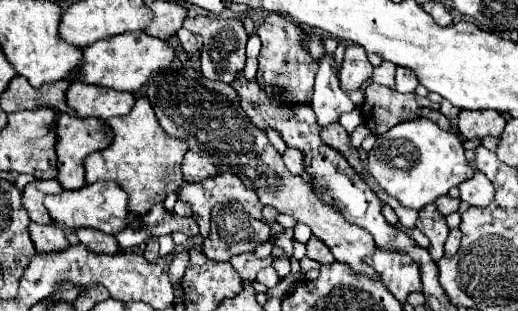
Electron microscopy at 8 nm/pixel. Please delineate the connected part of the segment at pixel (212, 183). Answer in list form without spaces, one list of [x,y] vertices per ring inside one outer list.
[[[218,173],[198,183],[186,183],[178,199],[192,207],[192,217],[200,227],[200,235],[208,237],[210,233],[210,209],[216,204],[223,204],[238,199],[246,213],[254,219],[262,219],[262,203],[258,201],[256,193],[246,189],[244,183],[236,173]]]

